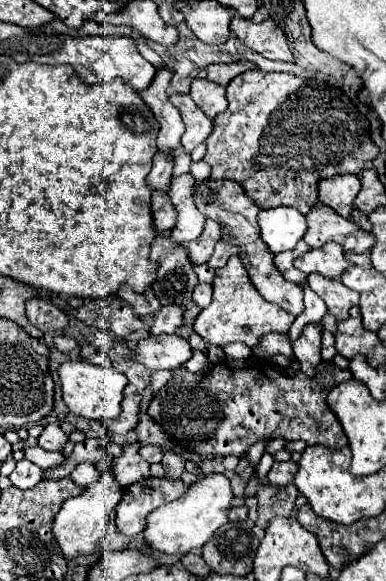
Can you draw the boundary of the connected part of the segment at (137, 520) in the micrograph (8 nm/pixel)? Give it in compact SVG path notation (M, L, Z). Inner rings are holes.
M147 477L139 483L133 483L125 489L123 503L117 505L117 529L123 535L135 537L143 533L145 529L145 519L147 515L165 505L175 501L185 493L185 485L181 479L169 481L169 479L157 479L157 477Z

